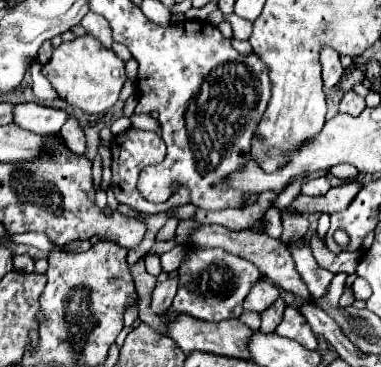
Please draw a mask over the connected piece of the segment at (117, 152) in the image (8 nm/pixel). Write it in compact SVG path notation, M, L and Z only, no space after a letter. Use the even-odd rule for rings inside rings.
M129 128L125 134L121 136L115 136L111 140L111 156L113 156L113 164L111 164L111 170L113 170L113 182L111 182L111 188L113 188L113 194L115 198L119 200L119 204L127 204L131 208L139 212L147 212L147 214L159 214L159 212L167 212L167 210L173 207L180 207L190 203L189 190L180 185L177 191L163 204L153 204L153 202L145 202L145 198L141 198L137 194L137 174L145 168L145 166L151 166L151 164L159 164L163 158L165 158L165 142L159 134L153 134L153 132L143 132L143 130L137 130L137 128Z

